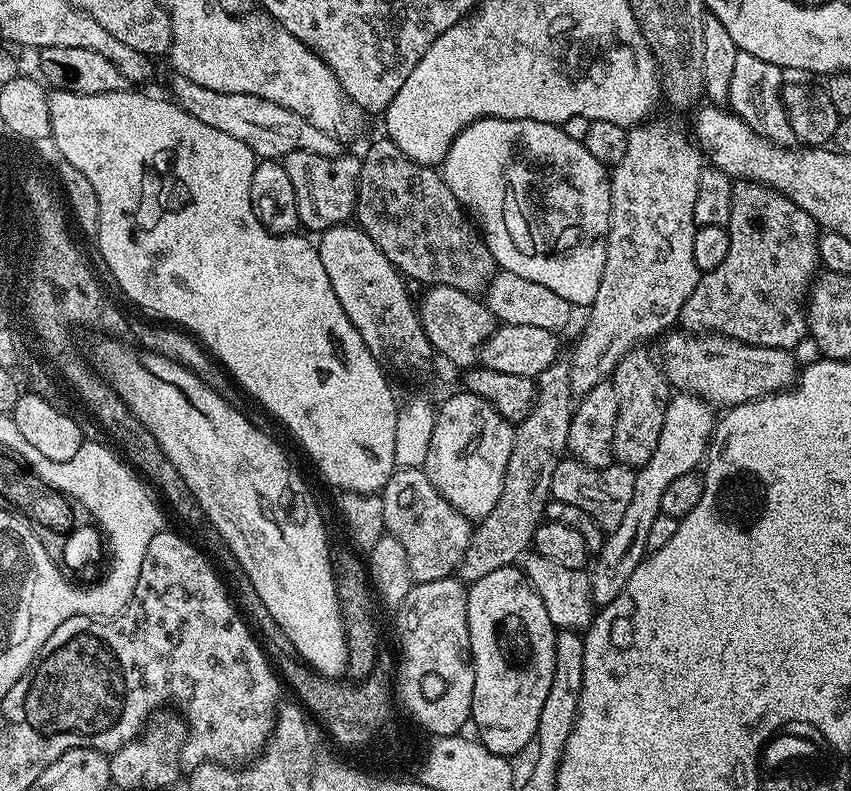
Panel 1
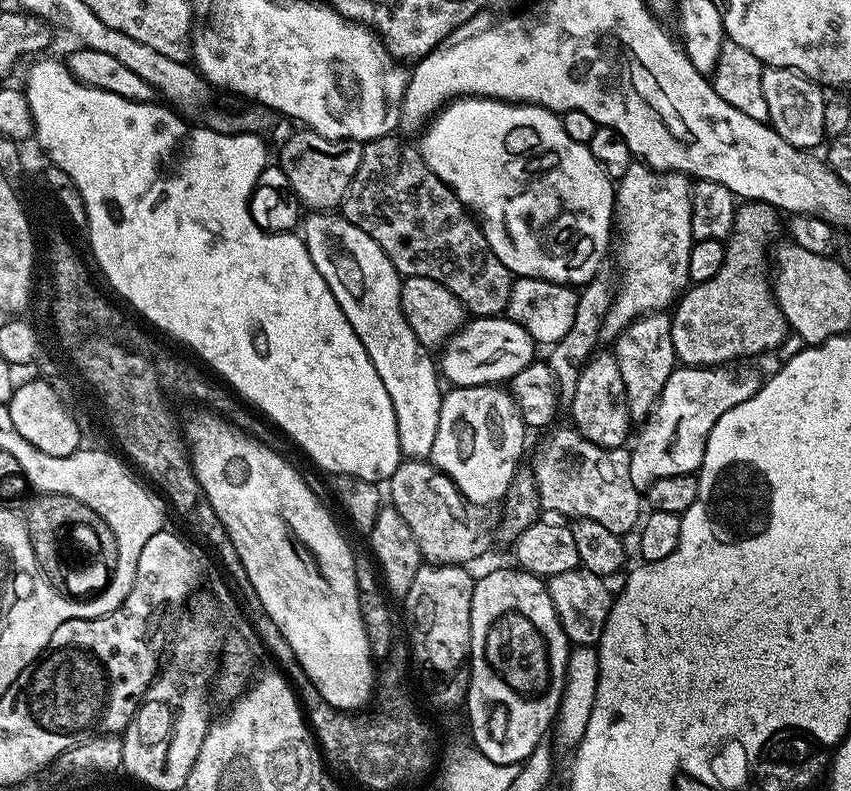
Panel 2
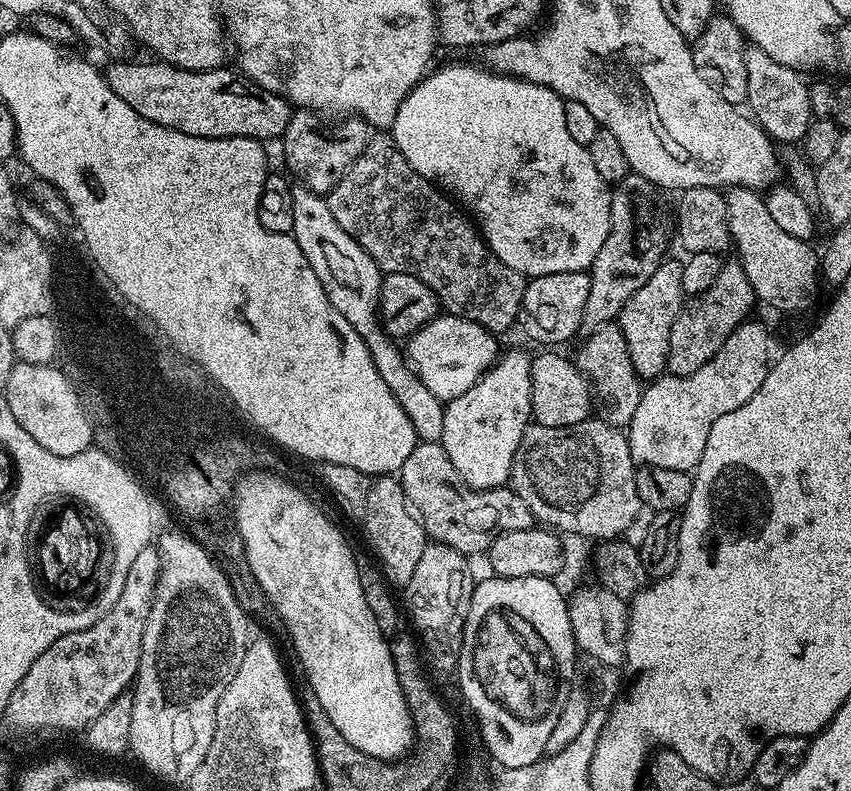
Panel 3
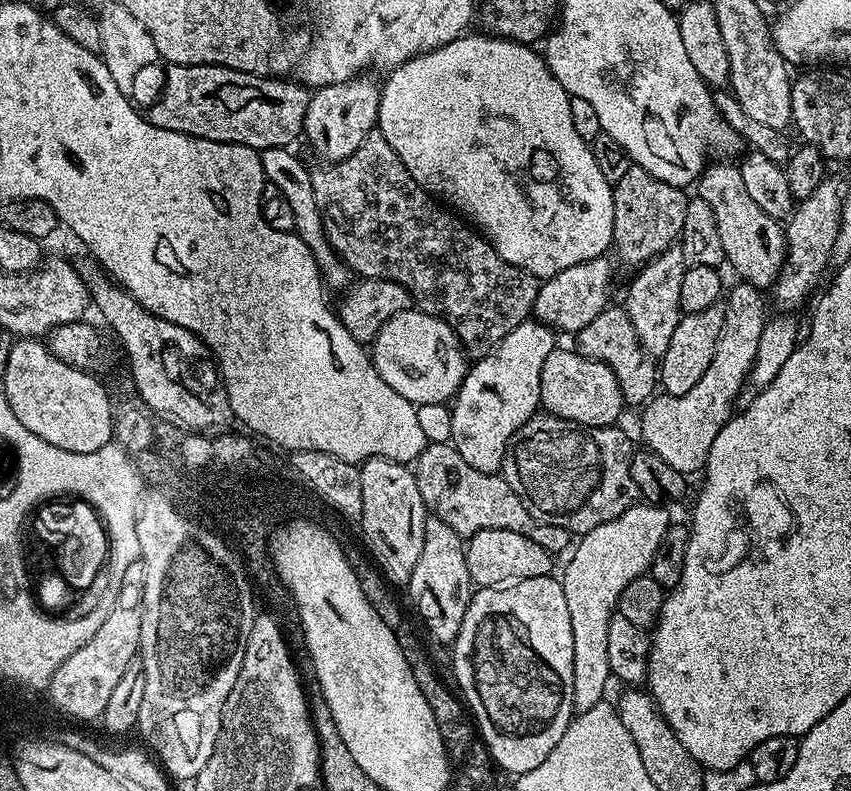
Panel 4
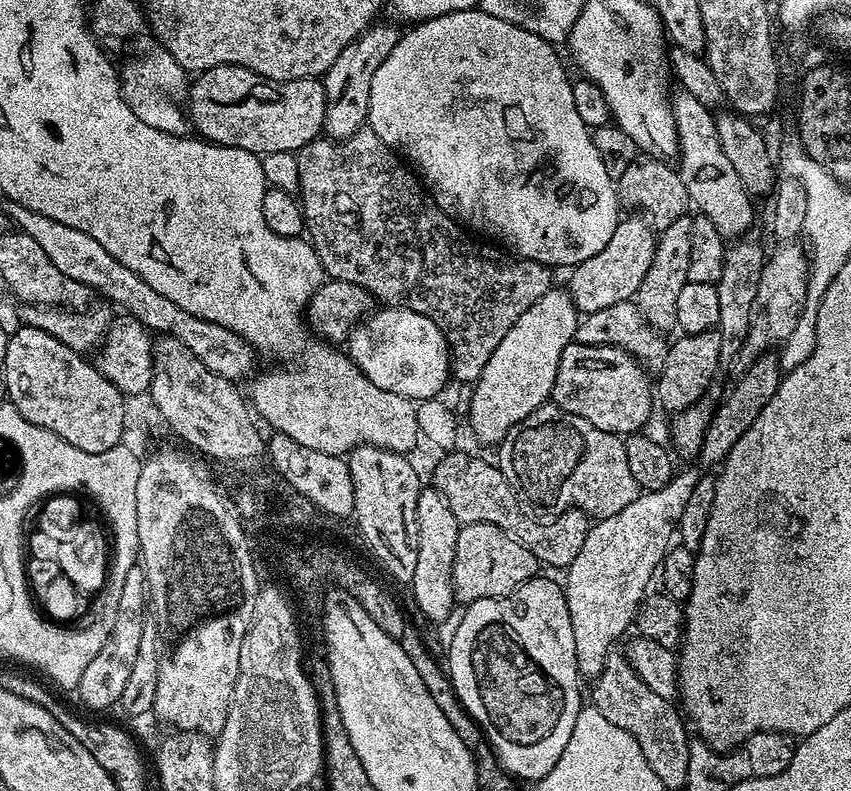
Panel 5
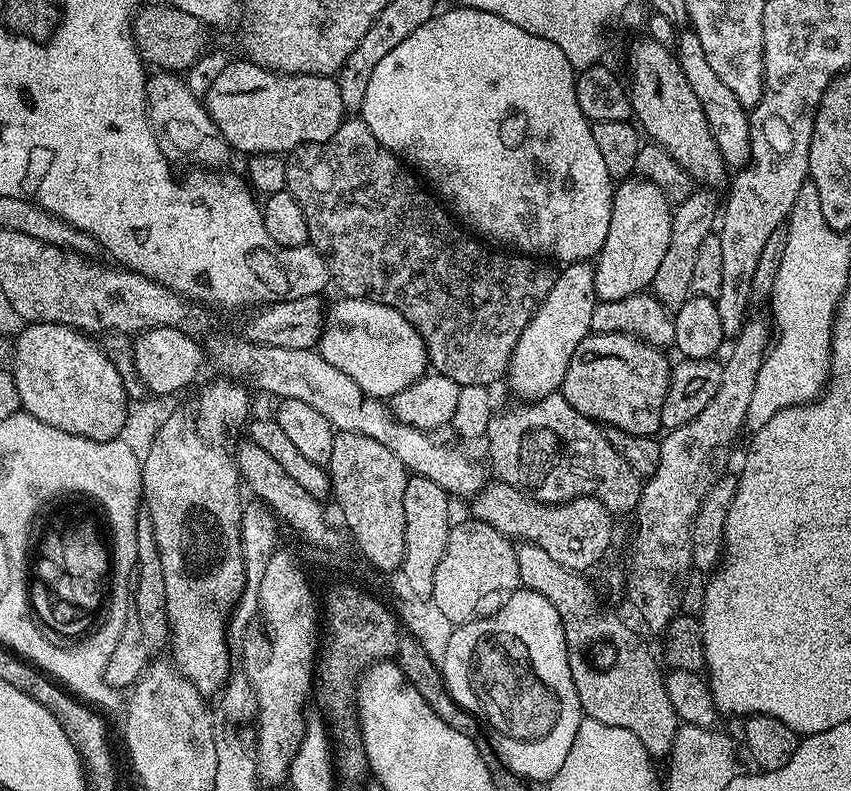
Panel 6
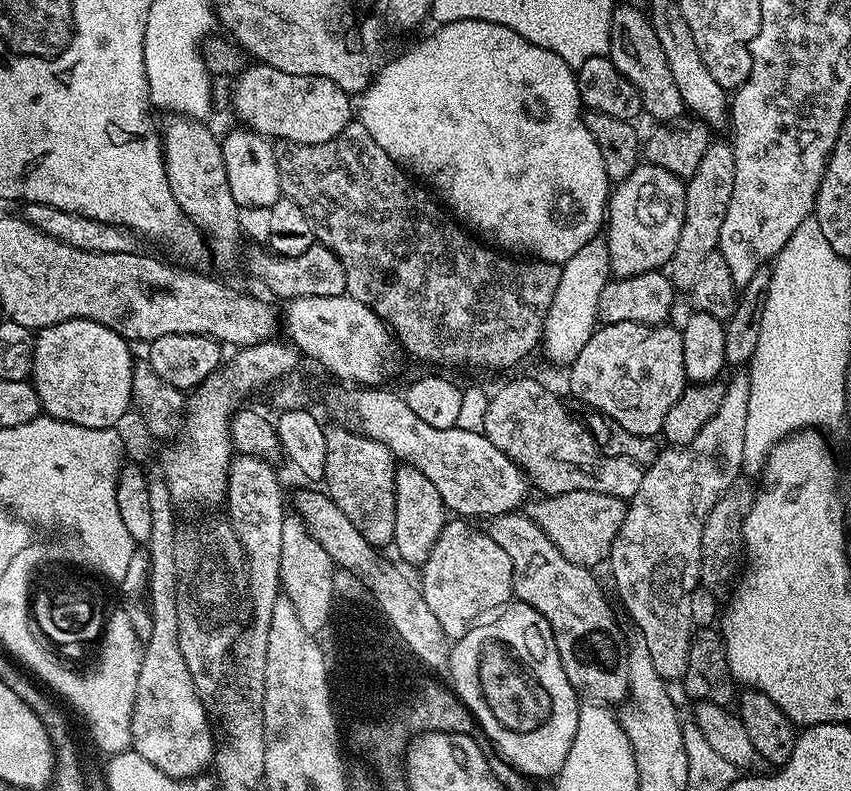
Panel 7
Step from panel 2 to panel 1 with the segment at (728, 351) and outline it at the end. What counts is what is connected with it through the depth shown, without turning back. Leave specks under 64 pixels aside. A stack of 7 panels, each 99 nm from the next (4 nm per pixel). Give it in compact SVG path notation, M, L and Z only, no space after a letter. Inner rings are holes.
M753 180L733 183L732 209L726 227L730 234L726 262L722 262L718 270L701 275L698 286L694 286L694 294L690 294L690 298L686 298L686 306L682 306L679 327L692 334L729 336L743 344L793 350L809 335L806 305L821 267L818 254L821 229L816 220L802 210L802 206L765 184L755 184Z

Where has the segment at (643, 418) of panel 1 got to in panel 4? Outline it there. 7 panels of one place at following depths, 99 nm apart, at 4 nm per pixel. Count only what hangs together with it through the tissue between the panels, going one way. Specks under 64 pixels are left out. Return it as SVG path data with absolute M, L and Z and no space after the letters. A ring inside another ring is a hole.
M680 247L668 248L633 275L636 277L633 278L632 285L622 300L622 306L627 310L630 322L634 322L634 334L638 334L638 342L653 358L666 354L666 346L670 346L670 338L674 338L674 329L678 327L682 315L680 295L685 267Z

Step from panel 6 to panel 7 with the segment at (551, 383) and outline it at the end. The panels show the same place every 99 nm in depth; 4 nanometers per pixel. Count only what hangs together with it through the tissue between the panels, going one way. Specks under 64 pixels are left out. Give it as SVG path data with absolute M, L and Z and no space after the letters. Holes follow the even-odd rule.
M604 238L586 242L586 246L582 246L574 258L562 265L558 290L554 290L554 302L550 302L550 310L544 319L542 352L544 348L550 363L570 366L574 358L582 354L582 346L590 342L598 327L598 294L602 294L608 285L611 271L610 250L608 241Z

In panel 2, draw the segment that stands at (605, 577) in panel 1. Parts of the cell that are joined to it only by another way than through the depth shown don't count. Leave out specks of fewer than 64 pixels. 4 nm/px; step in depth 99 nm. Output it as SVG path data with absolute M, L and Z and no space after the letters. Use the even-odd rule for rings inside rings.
M678 366L670 378L666 378L666 386L662 386L658 402L639 425L640 433L638 428L630 448L630 482L634 482L636 488L647 490L654 482L658 482L658 478L699 473L700 463L706 454L706 438L710 430L714 430L714 422L718 422L726 410L738 406L738 402L746 402L746 398L760 389L762 376L752 368L736 367L740 366Z

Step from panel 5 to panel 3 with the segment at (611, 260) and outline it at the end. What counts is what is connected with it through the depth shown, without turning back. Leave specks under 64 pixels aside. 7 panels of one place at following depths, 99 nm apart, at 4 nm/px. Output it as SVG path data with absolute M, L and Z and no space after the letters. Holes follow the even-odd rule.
M563 272L531 277L524 285L522 298L522 324L540 343L540 346L560 346L580 331L582 312L586 310L586 298L590 295L588 272Z

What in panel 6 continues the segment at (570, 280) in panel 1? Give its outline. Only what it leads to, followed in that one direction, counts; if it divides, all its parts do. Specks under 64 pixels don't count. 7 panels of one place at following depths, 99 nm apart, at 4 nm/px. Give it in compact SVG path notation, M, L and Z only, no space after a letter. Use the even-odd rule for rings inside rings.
M463 6L443 12L431 16L425 24L418 26L418 30L410 34L410 38L394 46L394 50L390 50L390 54L386 54L386 58L382 58L378 66L374 66L374 74L370 74L370 86L366 86L362 109L362 119L366 126L370 126L374 138L378 138L384 148L399 156L405 165L415 169L429 185L432 183L436 187L435 195L451 209L454 216L456 211L457 218L462 223L469 224L477 232L473 232L477 237L485 241L493 240L496 244L505 244L508 247L505 249L533 258L553 256L564 264L591 261L600 255L606 242L606 234L610 230L614 182L606 170L606 162L602 159L598 146L594 143L592 124L582 114L582 106L578 106L577 69L572 67L566 54L562 54L562 50L554 46L554 42L546 42L546 38L538 38L538 34L526 34L526 30L514 26L514 22L506 22L506 18L498 18L498 14Z

